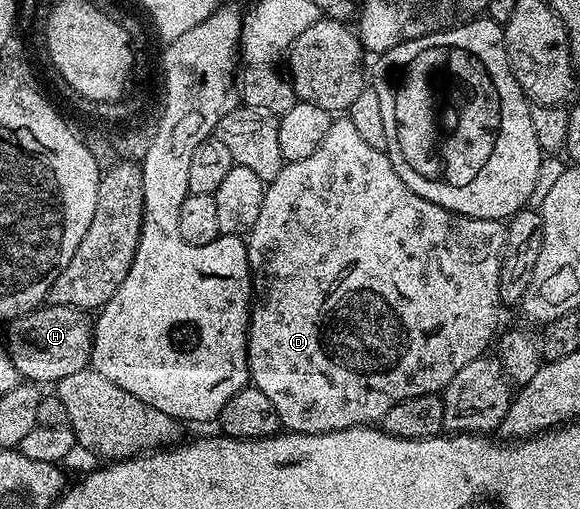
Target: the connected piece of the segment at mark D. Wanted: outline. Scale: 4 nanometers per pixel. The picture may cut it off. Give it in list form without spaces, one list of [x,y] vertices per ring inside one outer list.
[[[335,118],[330,124],[328,134],[324,136],[324,141],[320,141],[319,147],[310,156],[304,157],[300,161],[286,163],[280,169],[278,176],[271,183],[266,184],[264,205],[260,205],[260,217],[256,217],[256,225],[250,230],[249,236],[245,240],[252,284],[250,329],[248,331],[248,341],[246,342],[246,360],[250,369],[250,383],[256,389],[260,389],[260,393],[264,393],[264,397],[268,397],[268,401],[272,401],[272,406],[276,409],[276,417],[280,417],[282,427],[287,432],[299,435],[315,435],[316,433],[332,433],[333,431],[352,429],[353,427],[368,427],[381,421],[384,413],[388,413],[388,409],[392,409],[392,405],[400,405],[400,401],[408,401],[412,397],[432,395],[445,391],[448,381],[452,381],[452,377],[456,377],[456,373],[460,373],[460,369],[464,369],[464,365],[468,365],[468,361],[476,361],[487,354],[486,346],[489,343],[491,346],[499,334],[498,311],[500,312],[500,304],[498,302],[498,282],[500,281],[502,250],[504,249],[505,240],[505,222],[497,219],[473,219],[467,215],[455,215],[454,212],[444,209],[416,193],[412,193],[412,189],[408,189],[408,185],[404,185],[404,181],[400,181],[390,156],[385,151],[368,145],[368,141],[364,141],[364,137],[360,137],[360,132],[356,130],[356,125],[352,125],[350,118]]]

